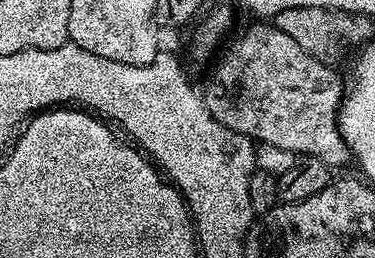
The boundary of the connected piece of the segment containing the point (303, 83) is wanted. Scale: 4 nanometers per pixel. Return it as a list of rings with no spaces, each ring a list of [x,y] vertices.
[[[253,23],[257,24],[247,25],[238,36],[230,35],[220,49],[221,57],[214,62],[209,81],[203,87],[203,99],[209,113],[228,128],[256,138],[260,143],[279,146],[294,154],[318,156],[330,166],[350,163],[350,146],[337,124],[337,115],[341,113],[343,97],[347,92],[346,85],[341,85],[340,74],[331,65],[324,64],[320,55],[303,50],[303,46],[299,46],[295,38],[283,34],[276,23]]]

